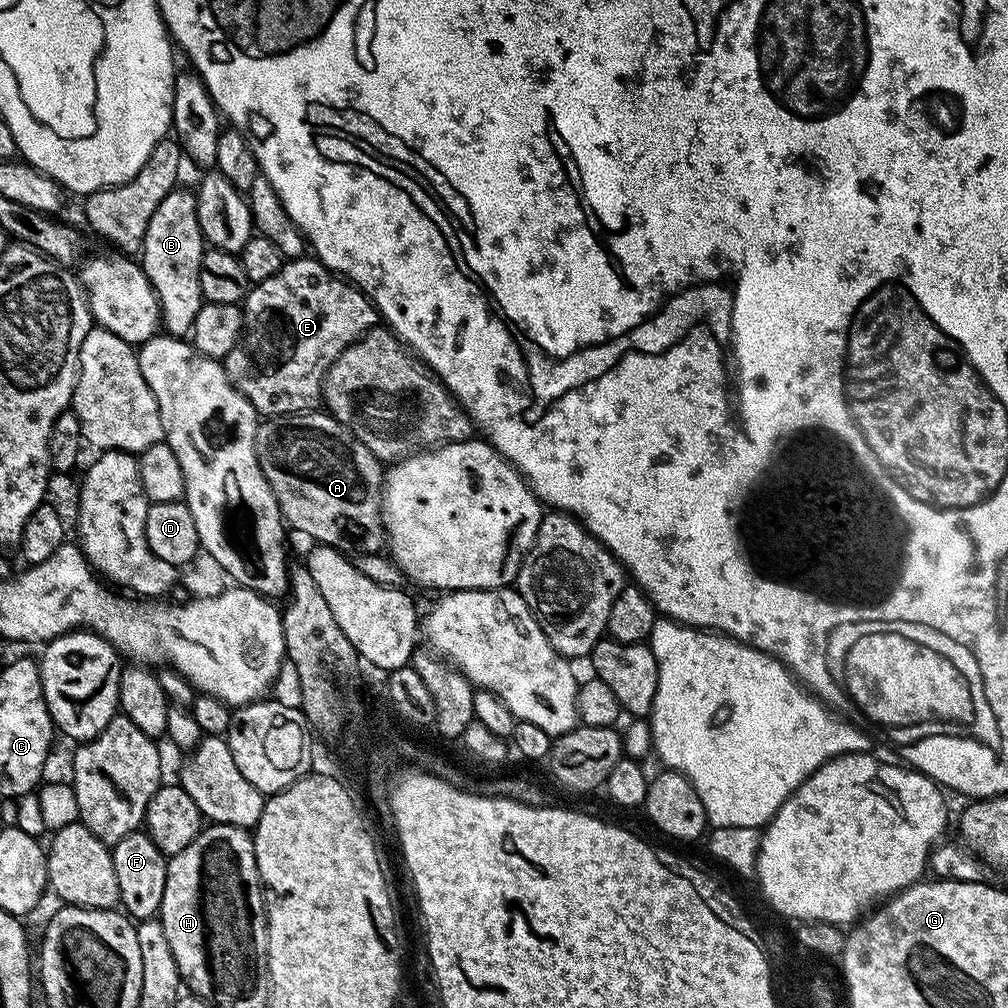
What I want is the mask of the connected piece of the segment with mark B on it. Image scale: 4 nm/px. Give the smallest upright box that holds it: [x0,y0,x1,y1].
[138,190,206,337]

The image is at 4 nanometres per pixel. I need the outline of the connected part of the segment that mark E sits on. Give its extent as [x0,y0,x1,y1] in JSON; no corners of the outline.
[226,258,378,418]

